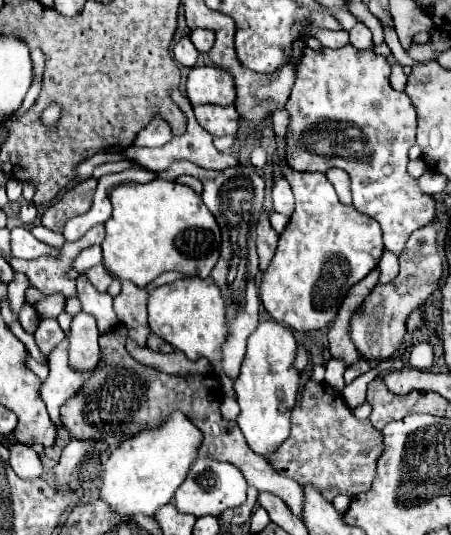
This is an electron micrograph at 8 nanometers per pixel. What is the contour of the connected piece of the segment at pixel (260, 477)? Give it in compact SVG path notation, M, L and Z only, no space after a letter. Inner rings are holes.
M122 325L100 337L100 357L104 361L104 367L102 369L96 367L90 373L90 377L82 383L80 391L72 399L68 399L60 409L60 421L68 429L70 437L106 441L108 445L116 441L122 443L124 439L138 435L142 429L162 423L170 413L182 411L190 421L194 421L200 427L204 435L202 445L198 447L200 459L208 457L236 465L250 487L278 495L290 507L290 511L300 517L304 503L300 485L294 479L278 475L276 469L264 457L256 455L246 445L246 439L238 429L238 425L234 421L222 419L220 405L224 399L224 391L216 375L214 373L168 375L164 371L146 367L126 351L124 341L126 341L126 329L122 329Z

